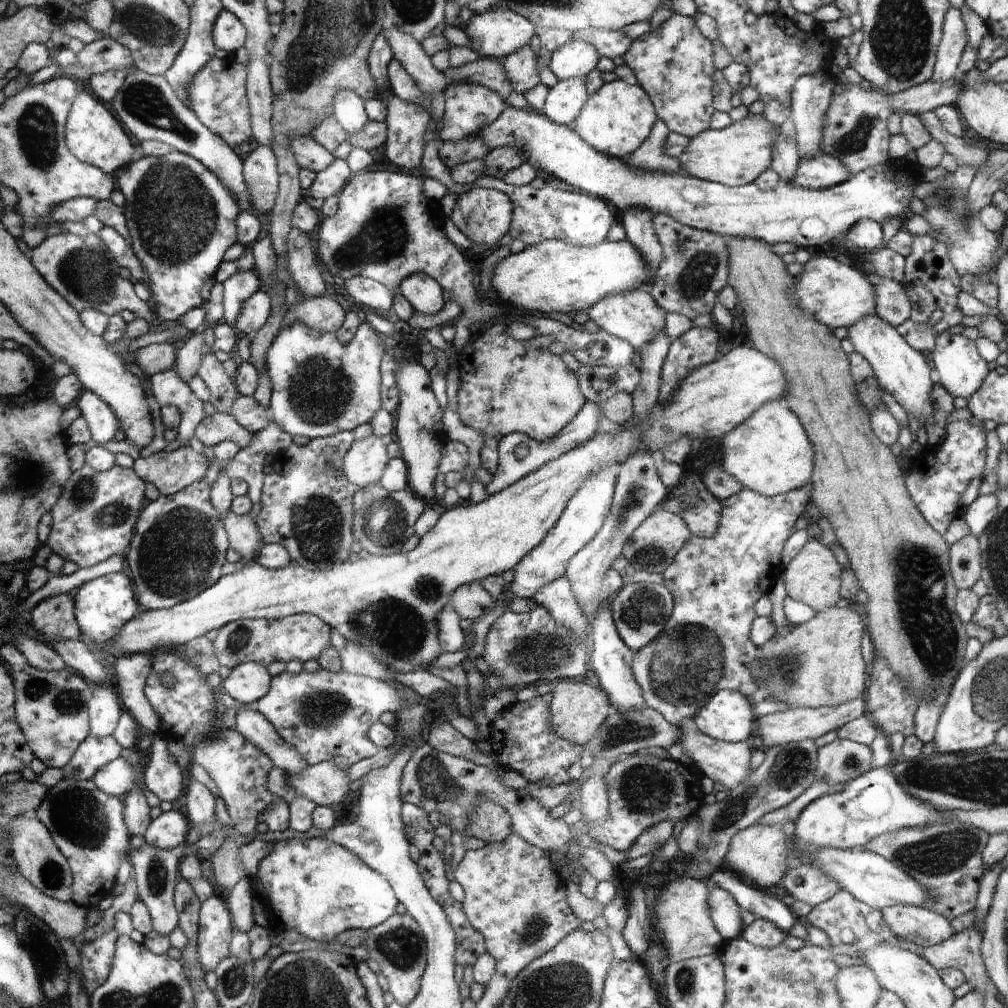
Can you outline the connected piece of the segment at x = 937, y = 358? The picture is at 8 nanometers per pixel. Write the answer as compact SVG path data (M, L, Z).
M948 330L935 336L932 358L935 365L935 379L953 398L970 399L972 394L982 386L989 372L987 362L978 354L976 342L962 334L952 334Z

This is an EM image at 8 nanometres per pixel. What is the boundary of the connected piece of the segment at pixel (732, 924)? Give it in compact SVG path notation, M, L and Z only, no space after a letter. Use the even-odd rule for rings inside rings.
M710 883L708 901L710 902L712 921L719 932L723 934L726 942L738 938L744 925L740 917L741 909L731 894L720 888L718 884Z

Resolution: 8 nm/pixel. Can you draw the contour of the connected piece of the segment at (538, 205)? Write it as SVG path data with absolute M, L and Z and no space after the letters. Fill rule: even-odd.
M485 174L475 183L478 187L504 192L516 200L516 220L511 220L512 232L509 234L513 240L522 241L526 247L537 246L548 239L562 240L576 247L597 246L607 241L608 232L614 224L614 214L606 202L592 194L564 192L552 188L550 184L542 190L536 190L530 184L511 186L502 178L496 179Z

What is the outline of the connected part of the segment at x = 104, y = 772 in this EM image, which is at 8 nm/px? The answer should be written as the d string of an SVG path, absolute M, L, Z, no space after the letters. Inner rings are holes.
M119 757L100 768L93 781L103 792L122 798L136 784L136 774L132 766Z

